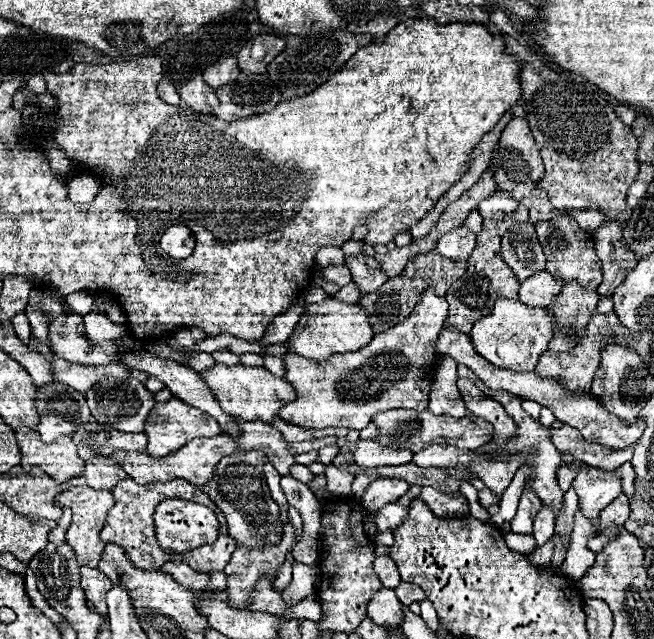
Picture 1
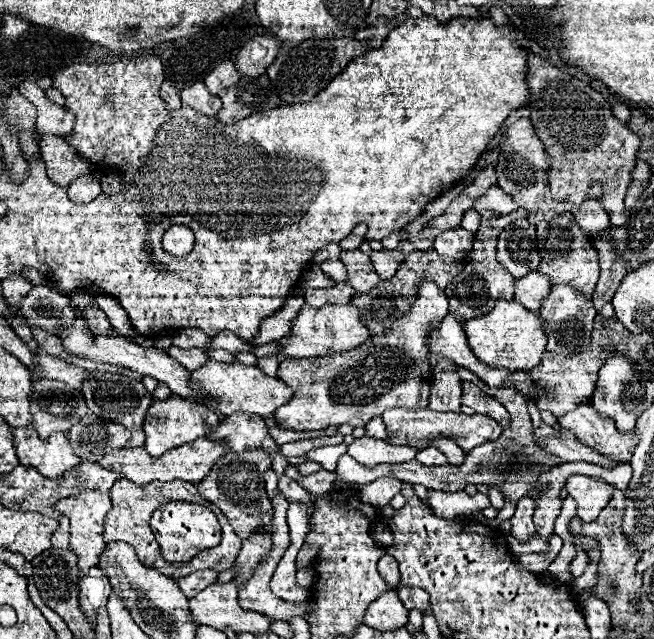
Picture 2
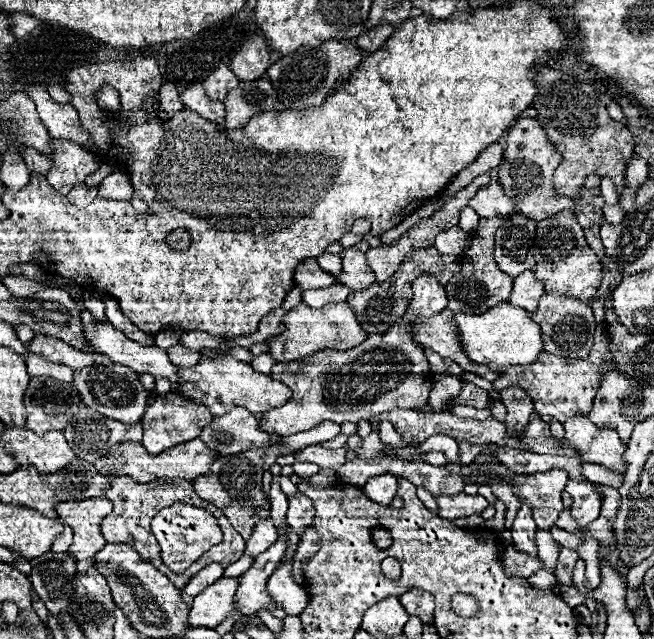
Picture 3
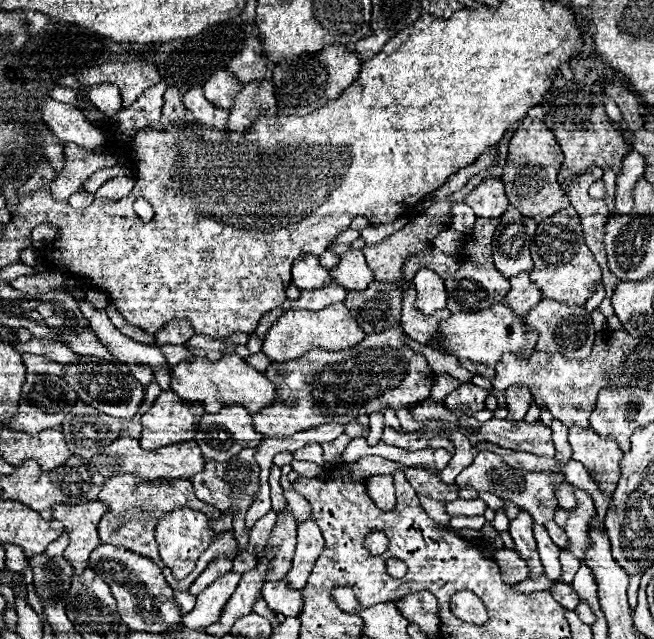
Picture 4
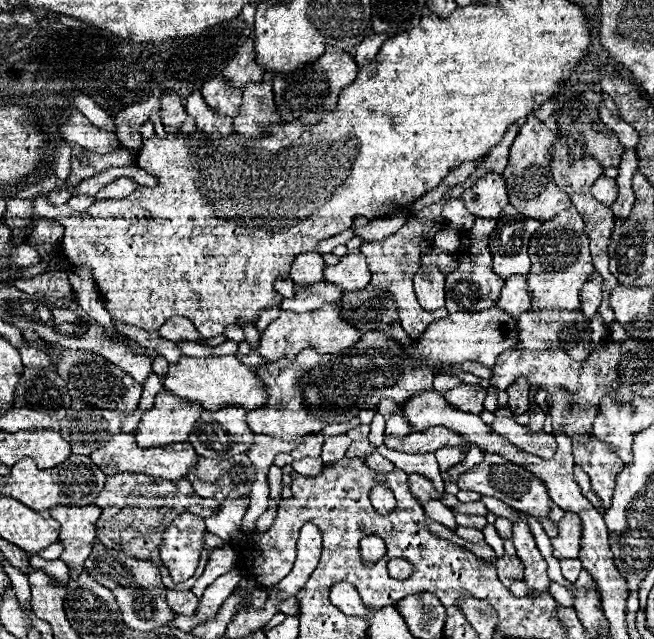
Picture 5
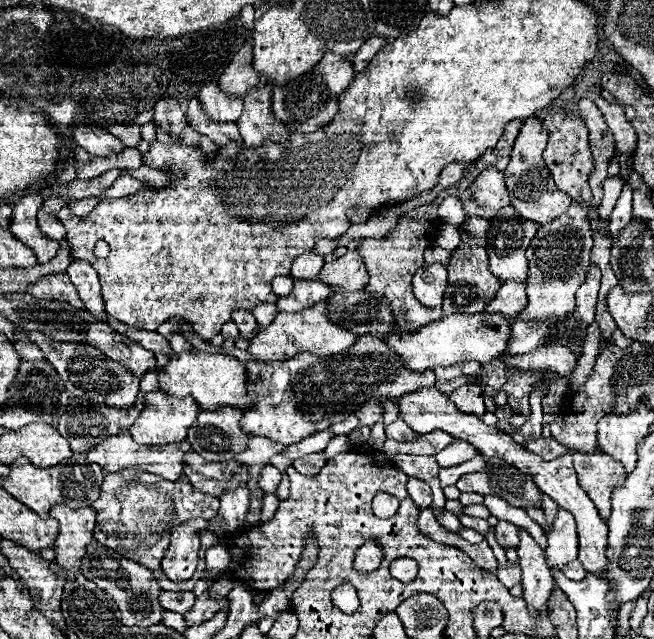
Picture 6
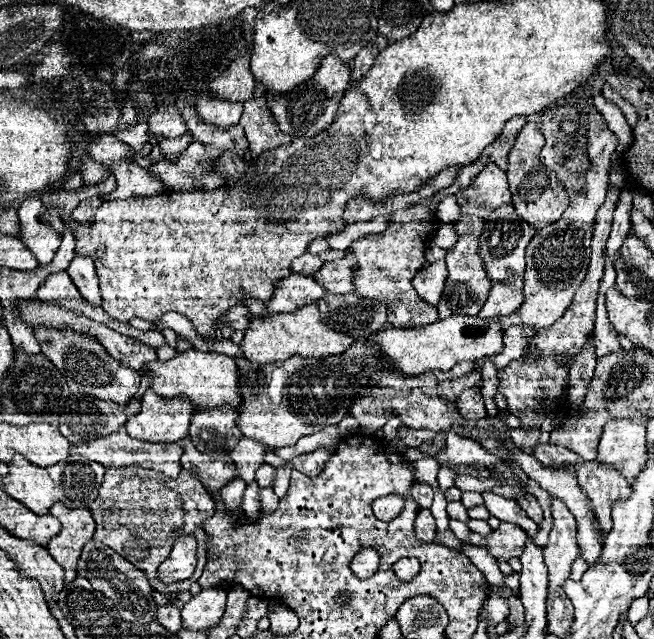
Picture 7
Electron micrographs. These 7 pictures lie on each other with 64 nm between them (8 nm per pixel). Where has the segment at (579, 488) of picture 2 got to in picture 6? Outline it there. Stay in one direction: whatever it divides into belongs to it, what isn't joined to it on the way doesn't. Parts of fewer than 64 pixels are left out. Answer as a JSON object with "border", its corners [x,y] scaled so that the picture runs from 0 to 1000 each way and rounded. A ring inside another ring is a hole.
{"border":[[[850,804],[844,829],[838,833],[835,879],[841,889],[862,892],[862,886],[884,873],[884,836],[875,804]]]}

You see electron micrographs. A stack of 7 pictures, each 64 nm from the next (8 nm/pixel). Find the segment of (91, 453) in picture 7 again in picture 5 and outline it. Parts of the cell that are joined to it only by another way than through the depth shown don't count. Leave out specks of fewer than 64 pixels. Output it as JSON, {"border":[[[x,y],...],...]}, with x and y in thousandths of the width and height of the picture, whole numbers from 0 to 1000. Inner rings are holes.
{"border":[[[174,679],[156,701],[144,704],[138,710],[138,720],[165,745],[180,742],[180,739],[211,739],[211,742],[226,742],[235,748],[251,748],[251,751],[275,751],[281,748],[300,723],[300,707],[294,695],[254,695],[245,701],[214,701],[205,692],[202,679]]]}

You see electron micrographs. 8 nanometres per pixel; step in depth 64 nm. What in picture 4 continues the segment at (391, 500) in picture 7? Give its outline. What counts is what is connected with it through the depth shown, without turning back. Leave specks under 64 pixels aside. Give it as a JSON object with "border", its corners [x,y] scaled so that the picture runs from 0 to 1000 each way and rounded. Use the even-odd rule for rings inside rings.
{"border":[[[569,745],[563,751],[563,776],[584,801],[599,798],[606,792],[599,748],[596,745]]]}

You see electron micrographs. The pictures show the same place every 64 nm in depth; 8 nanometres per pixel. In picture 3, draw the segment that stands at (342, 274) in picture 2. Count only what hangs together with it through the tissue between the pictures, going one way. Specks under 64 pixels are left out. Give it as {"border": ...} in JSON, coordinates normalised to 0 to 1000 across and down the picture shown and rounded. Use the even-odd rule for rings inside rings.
{"border":[[[495,394],[486,401],[486,413],[495,426],[505,426],[511,432],[520,432],[523,426],[523,413],[520,413],[520,401],[508,397],[508,394]]]}

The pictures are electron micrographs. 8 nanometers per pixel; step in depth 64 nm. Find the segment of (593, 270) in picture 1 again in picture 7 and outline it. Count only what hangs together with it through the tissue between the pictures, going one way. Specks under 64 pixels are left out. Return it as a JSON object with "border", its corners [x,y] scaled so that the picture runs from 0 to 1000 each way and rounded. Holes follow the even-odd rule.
{"border":[[[905,172],[899,178],[902,207],[899,207],[899,241],[905,254],[911,257],[908,266],[899,266],[893,272],[893,297],[896,300],[872,300],[872,322],[862,329],[862,338],[835,354],[832,360],[820,363],[813,379],[804,388],[804,435],[801,435],[801,476],[792,482],[792,488],[765,495],[768,516],[780,510],[817,510],[817,513],[838,513],[844,510],[872,479],[875,463],[887,451],[899,413],[902,413],[902,376],[905,376],[905,351],[908,335],[924,319],[927,297],[930,297],[930,263],[933,263],[933,244],[945,228],[942,213],[927,203],[917,194],[917,178]]]}

